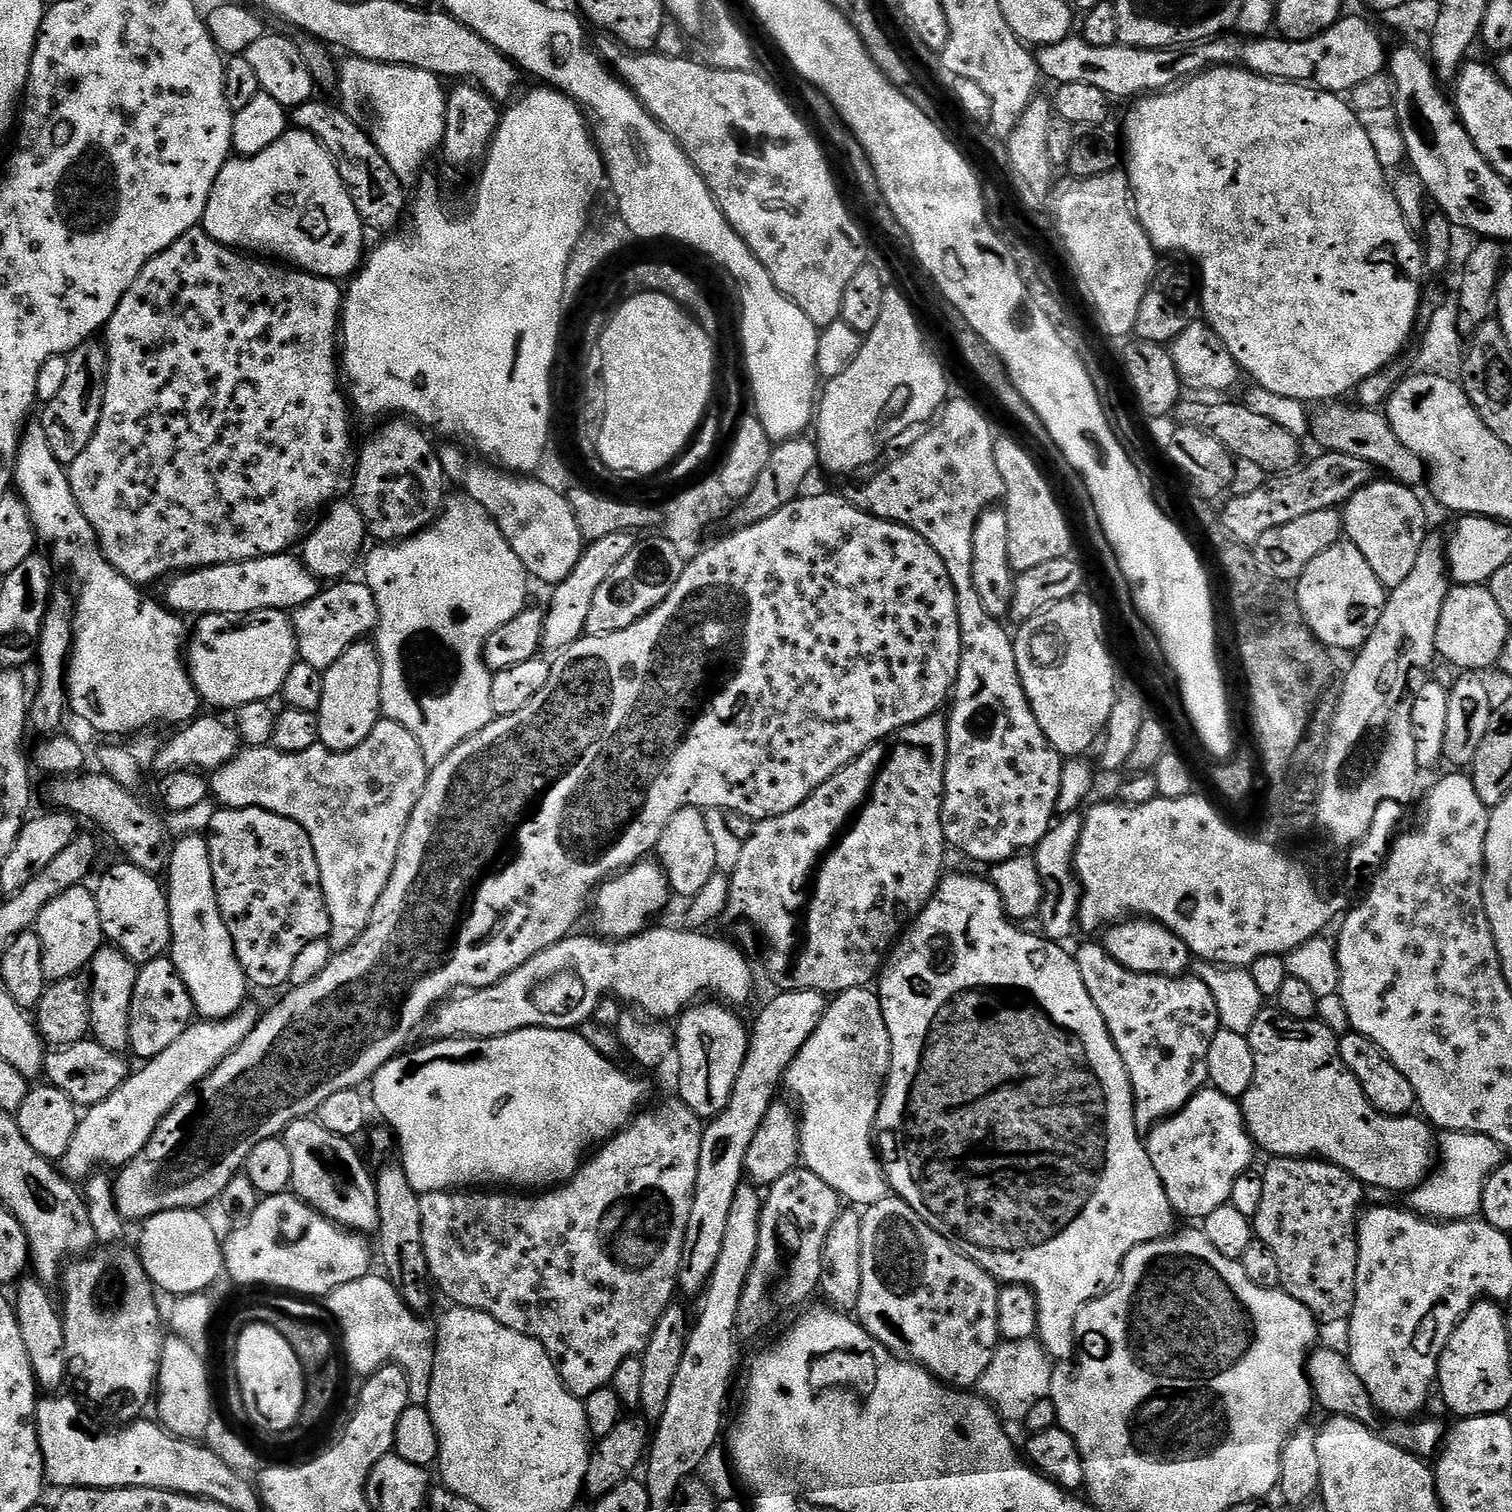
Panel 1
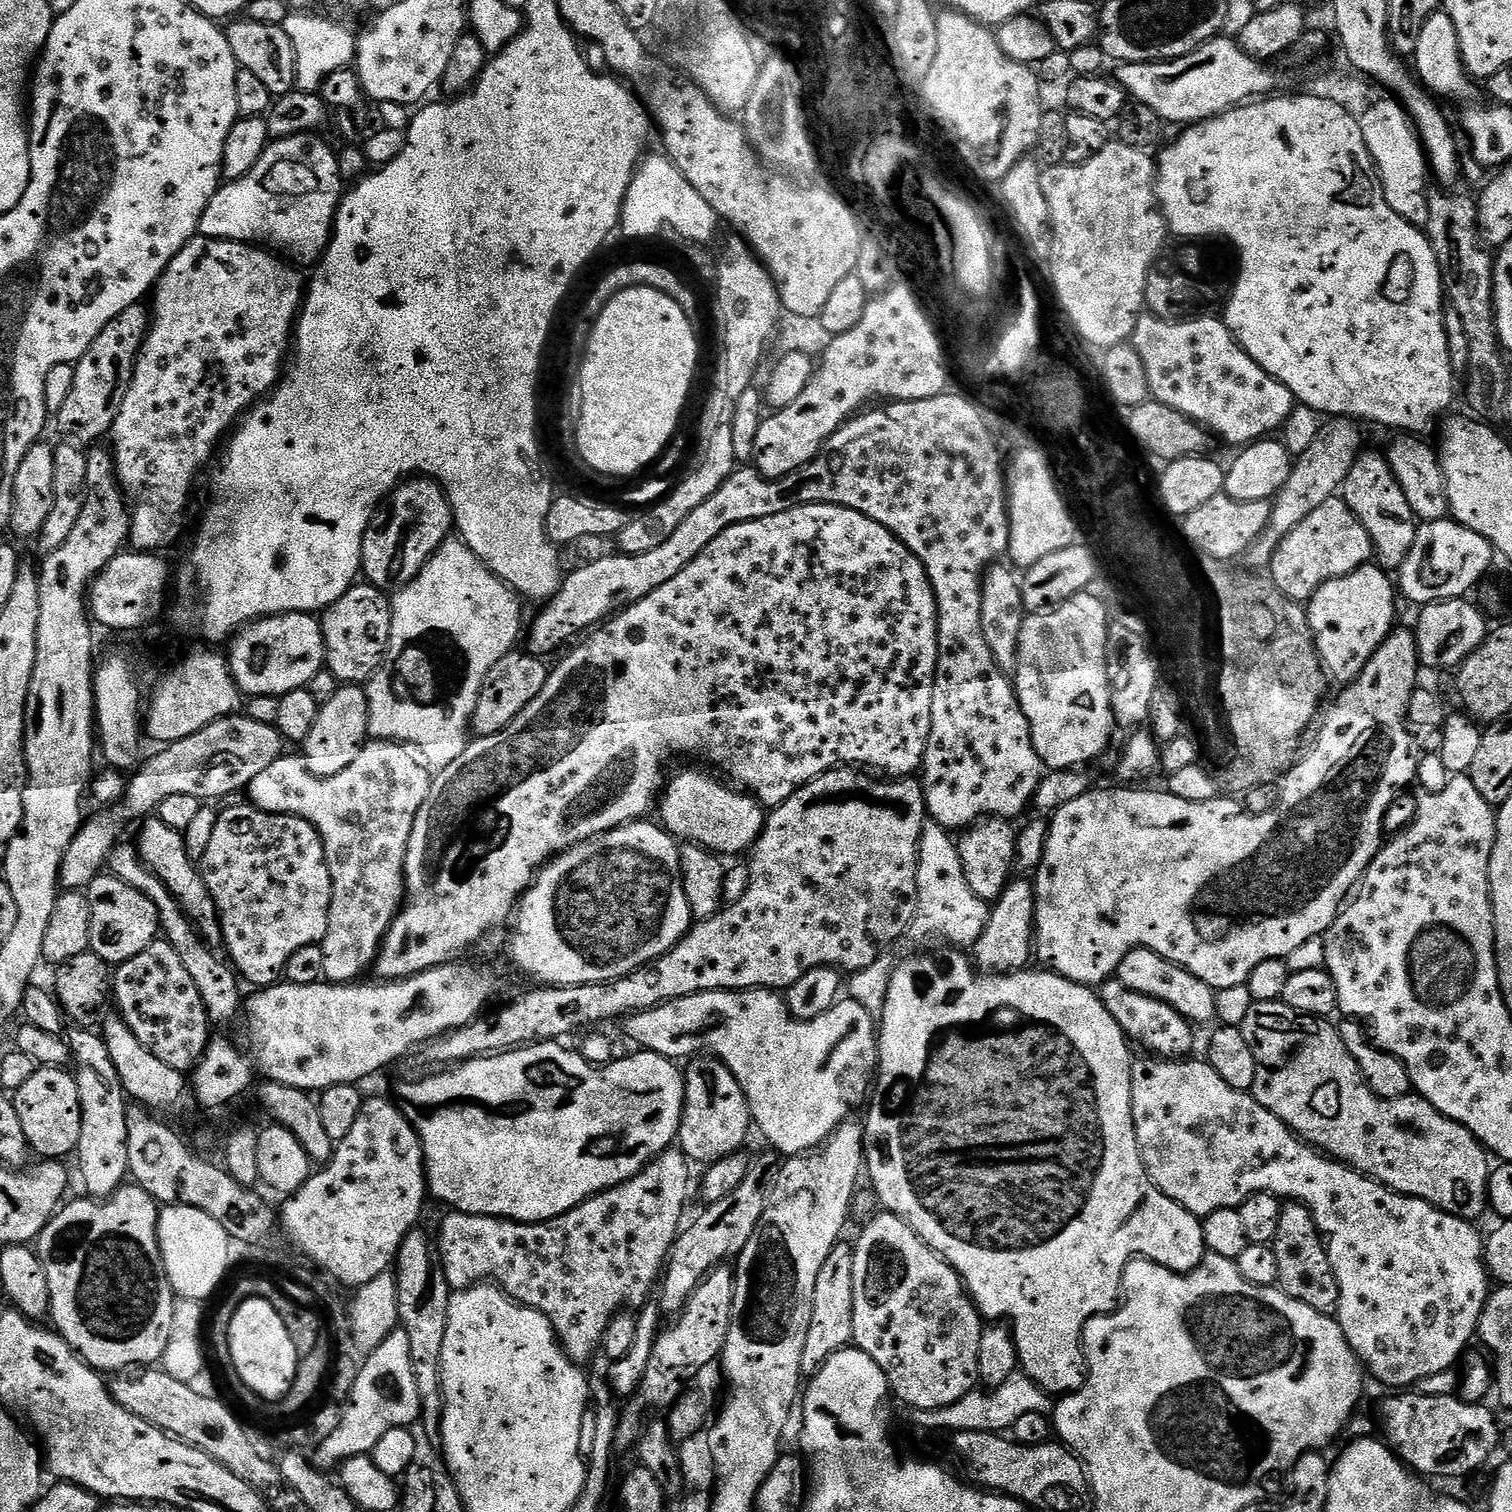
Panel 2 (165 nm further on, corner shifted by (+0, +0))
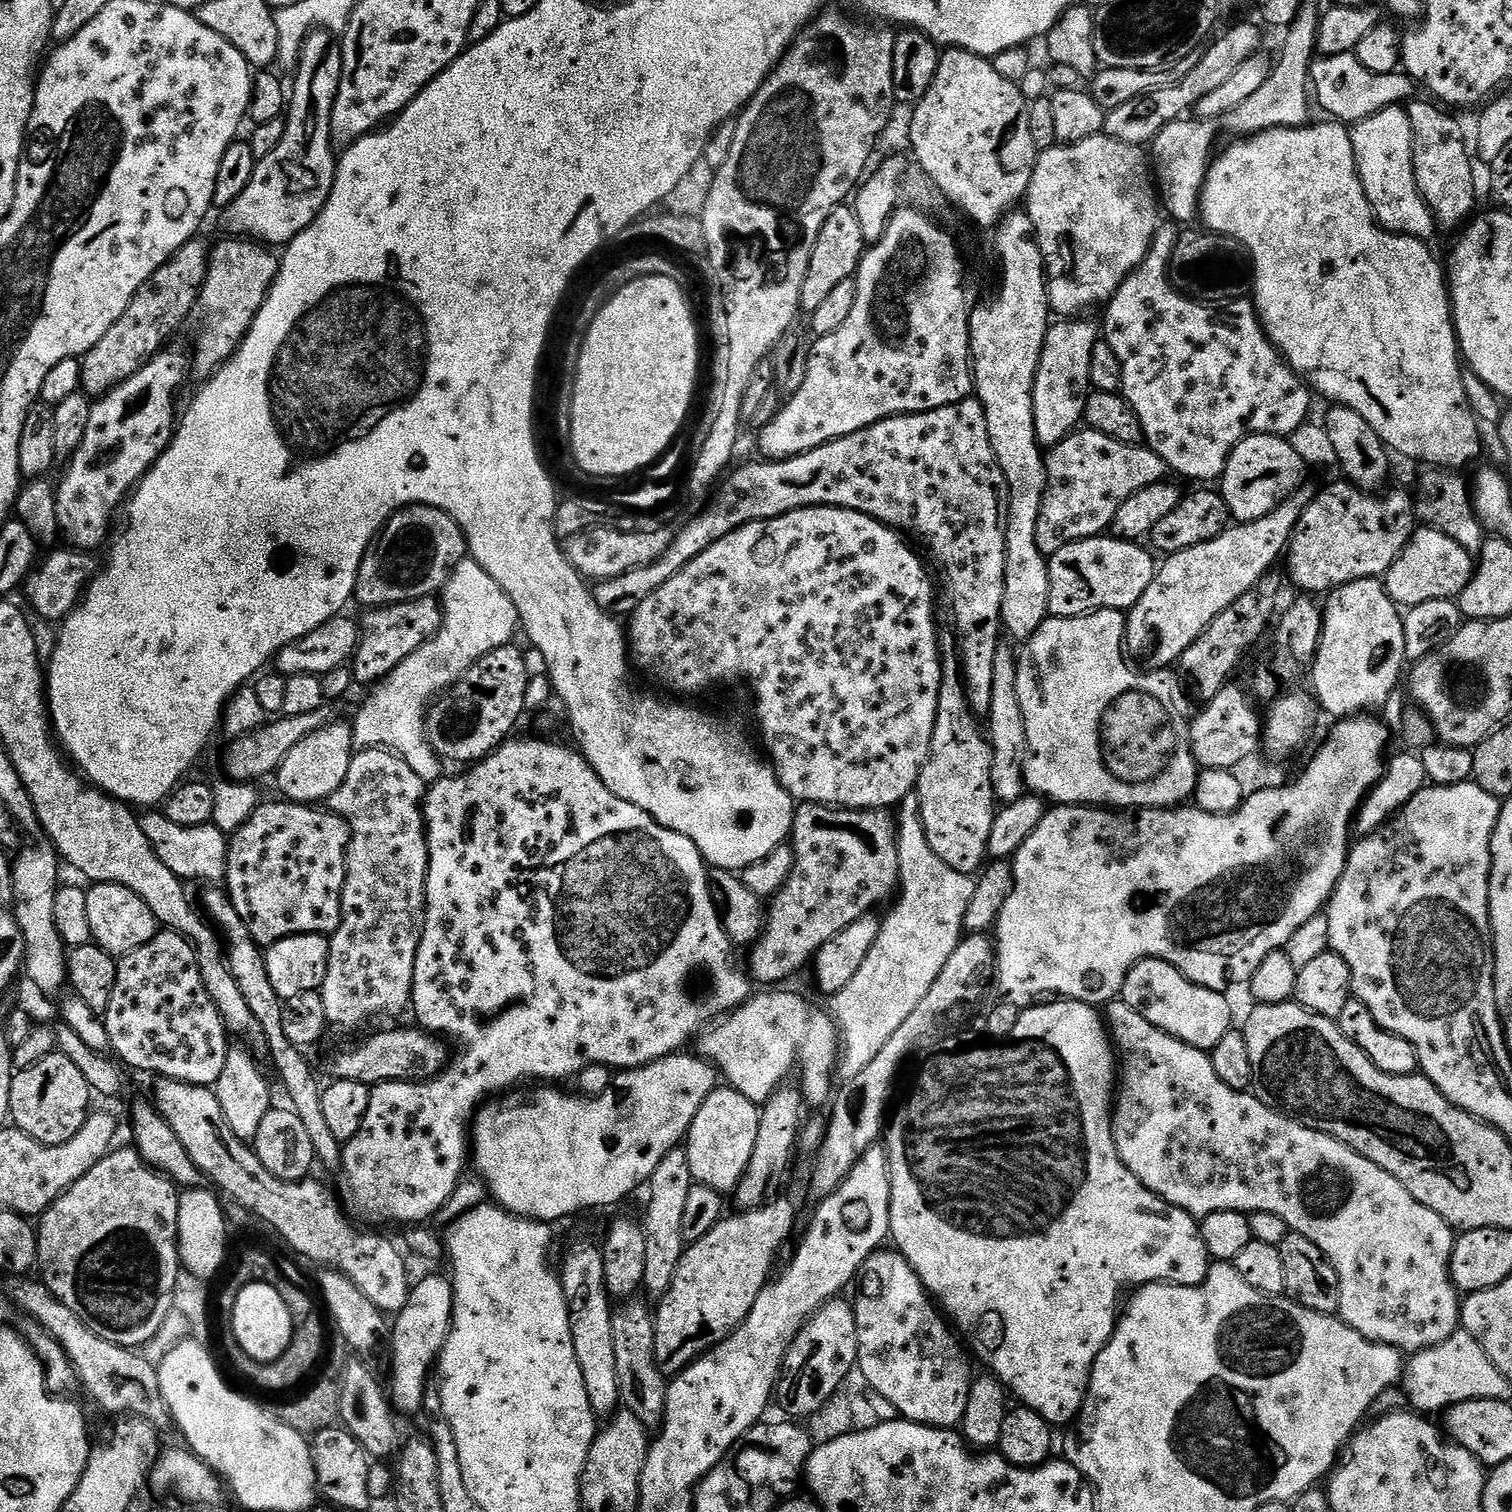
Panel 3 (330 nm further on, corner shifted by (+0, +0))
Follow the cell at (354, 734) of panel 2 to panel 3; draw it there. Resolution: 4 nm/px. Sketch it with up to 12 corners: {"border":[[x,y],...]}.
{"border":[[352,725],[302,738],[274,773],[285,801],[319,805],[342,786]]}

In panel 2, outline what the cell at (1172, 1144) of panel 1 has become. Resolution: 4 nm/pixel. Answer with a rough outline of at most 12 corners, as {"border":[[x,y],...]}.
{"border":[[1203,1059],[1132,1061],[1148,1177],[1324,1238],[1367,1375],[1455,1369],[1477,1225],[1333,1160]]}

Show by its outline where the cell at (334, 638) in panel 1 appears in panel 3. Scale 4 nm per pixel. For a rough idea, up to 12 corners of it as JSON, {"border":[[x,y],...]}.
{"border":[[432,596],[365,611],[350,661],[375,685],[440,629]]}

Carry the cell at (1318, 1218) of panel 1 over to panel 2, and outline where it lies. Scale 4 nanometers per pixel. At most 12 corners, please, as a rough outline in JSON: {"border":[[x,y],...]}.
{"border":[[1305,1204],[1280,1209],[1280,1291],[1332,1316],[1328,1249]]}

